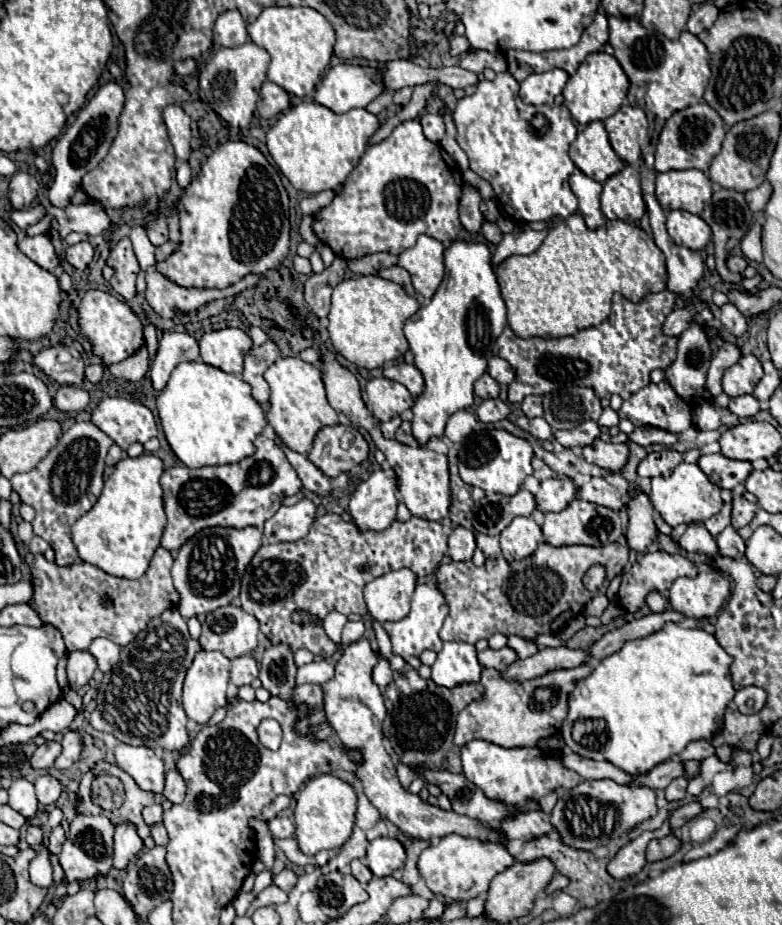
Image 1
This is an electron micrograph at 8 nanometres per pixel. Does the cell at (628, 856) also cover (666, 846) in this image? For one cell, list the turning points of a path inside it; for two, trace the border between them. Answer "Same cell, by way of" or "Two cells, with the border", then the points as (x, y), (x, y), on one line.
Two cells, with the border (648, 865), (645, 857), (645, 851), (648, 847), (648, 844), (650, 843), (650, 840), (663, 838), (664, 836), (667, 836), (671, 833)

